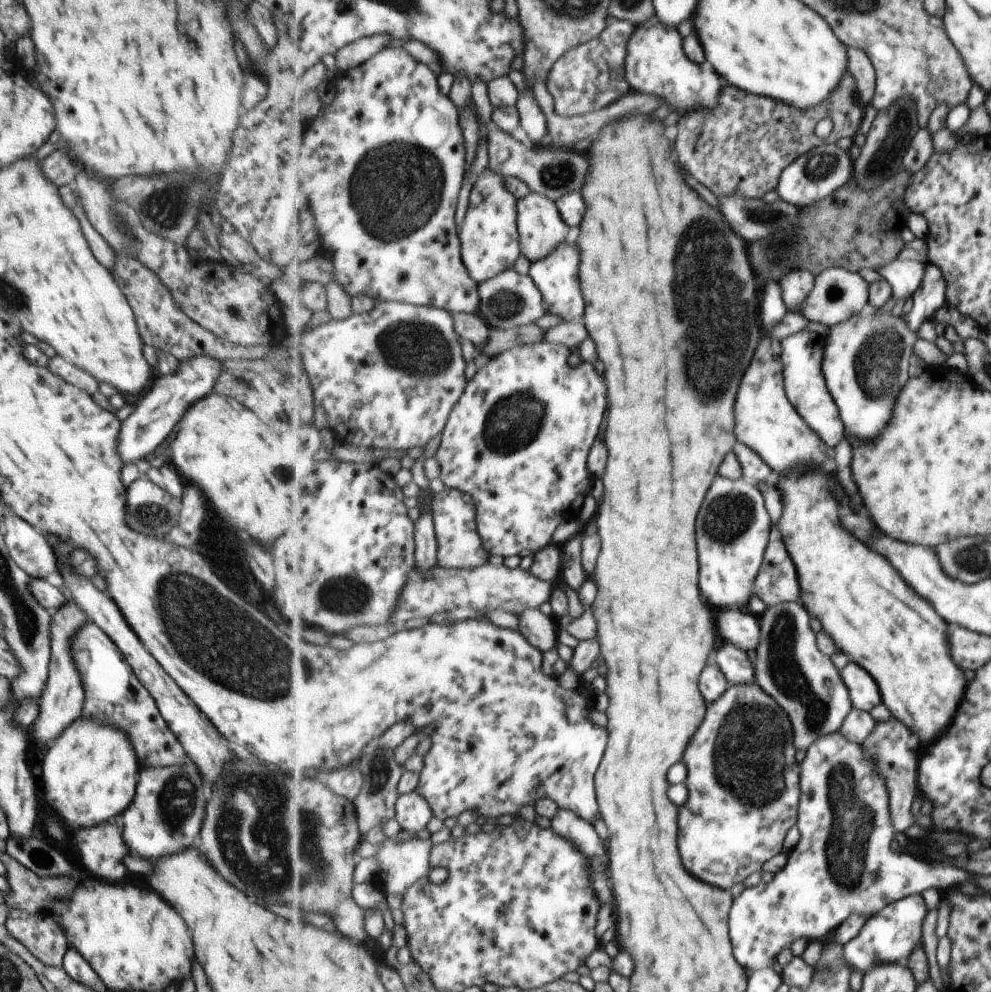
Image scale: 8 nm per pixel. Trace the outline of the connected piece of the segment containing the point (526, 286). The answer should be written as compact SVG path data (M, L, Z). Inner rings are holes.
M513 267L504 270L501 274L478 283L482 308L480 315L486 322L498 329L515 329L517 327L533 324L546 313L544 300L531 275L521 275Z

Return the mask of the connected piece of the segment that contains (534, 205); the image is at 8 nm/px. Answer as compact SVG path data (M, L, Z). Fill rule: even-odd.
M535 192L529 193L524 199L518 199L518 229L522 254L531 264L549 257L559 245L565 243L565 238L571 230L563 220L556 202L547 195Z

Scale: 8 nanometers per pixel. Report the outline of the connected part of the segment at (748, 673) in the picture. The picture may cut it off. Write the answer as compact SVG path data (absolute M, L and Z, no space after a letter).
M725 642L717 652L717 662L731 685L752 685L757 682L757 666L742 648Z

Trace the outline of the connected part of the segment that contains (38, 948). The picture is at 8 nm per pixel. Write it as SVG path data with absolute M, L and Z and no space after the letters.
M11 909L4 927L8 933L46 967L59 968L68 949L64 932L47 914Z

